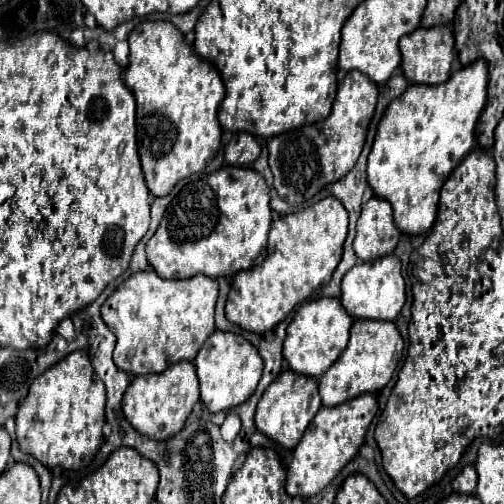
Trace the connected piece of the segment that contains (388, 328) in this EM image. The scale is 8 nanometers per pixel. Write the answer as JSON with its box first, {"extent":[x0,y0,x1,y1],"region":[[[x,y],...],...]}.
{"extent":[319,320,405,406],"region":[[[355,320],[347,348],[319,380],[323,406],[343,404],[363,392],[379,392],[393,378],[399,362],[403,360],[403,350],[405,342],[395,324],[383,324],[383,320]]]}

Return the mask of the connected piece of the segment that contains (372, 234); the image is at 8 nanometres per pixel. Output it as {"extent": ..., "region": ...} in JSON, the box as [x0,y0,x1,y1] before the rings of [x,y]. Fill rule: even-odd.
{"extent":[353,196,401,262],"region":[[[375,196],[361,208],[353,250],[357,258],[363,262],[387,256],[395,250],[399,234],[401,232],[393,222],[391,204]]]}

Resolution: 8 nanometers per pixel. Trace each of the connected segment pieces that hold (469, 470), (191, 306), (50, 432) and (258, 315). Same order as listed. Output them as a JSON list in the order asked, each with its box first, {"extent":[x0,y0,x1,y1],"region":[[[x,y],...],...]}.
[{"extent":[451,466,477,494],"region":[[[465,466],[457,476],[455,480],[451,482],[453,490],[455,492],[463,492],[463,494],[473,494],[475,492],[475,486],[477,486],[477,472],[473,466]]]},{"extent":[101,270,217,376],"region":[[[145,270],[127,278],[101,306],[101,318],[117,338],[113,354],[117,368],[139,376],[163,372],[181,360],[193,362],[207,336],[215,332],[217,294],[217,280],[203,274],[187,280],[165,280],[155,270]]]},{"extent":[15,350,105,470],"region":[[[75,350],[43,372],[31,384],[27,398],[19,404],[15,422],[19,448],[47,468],[63,466],[77,470],[85,458],[89,464],[97,454],[105,424],[105,386],[95,378],[89,354]]]},{"extent":[225,198,347,334],"region":[[[325,198],[305,210],[279,216],[269,230],[265,262],[235,274],[225,306],[227,320],[259,334],[275,328],[299,302],[331,280],[343,254],[347,224],[347,210],[337,198]]]}]

